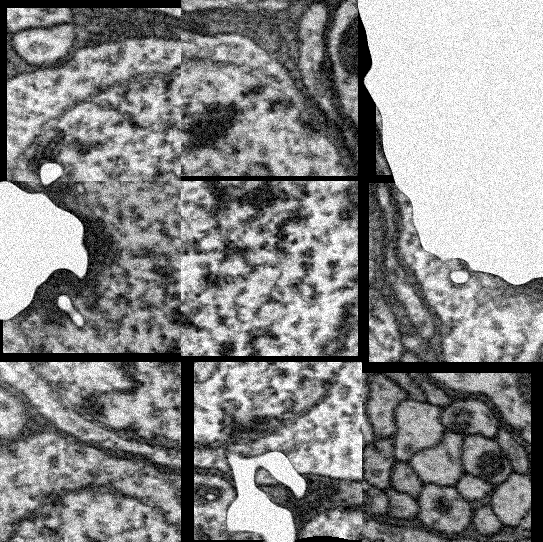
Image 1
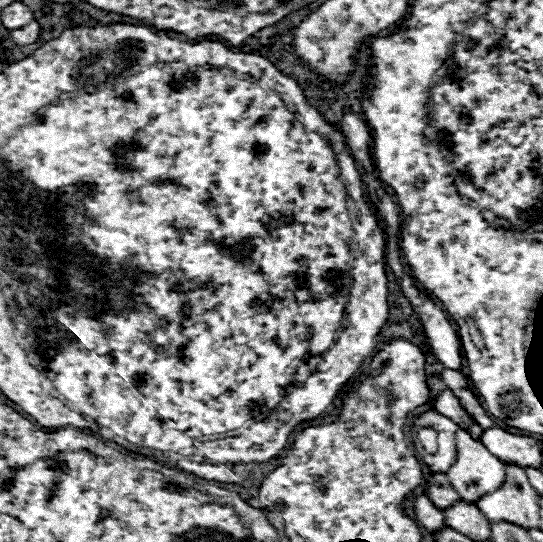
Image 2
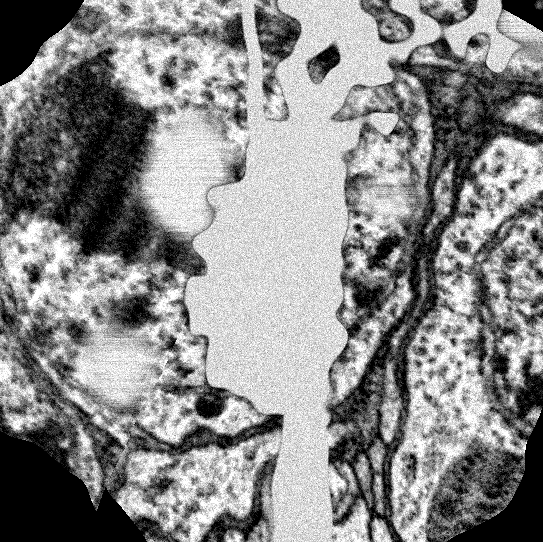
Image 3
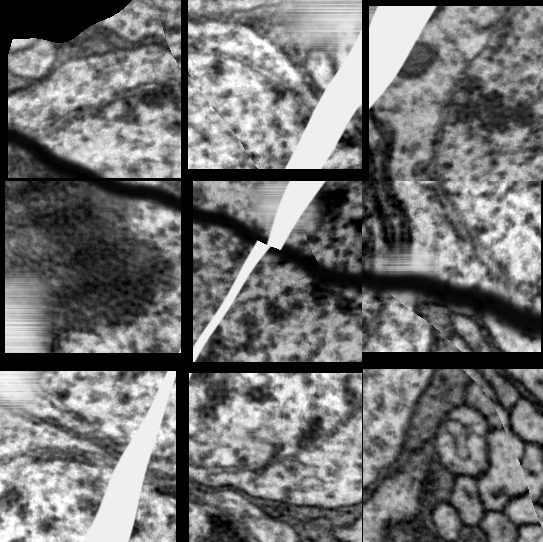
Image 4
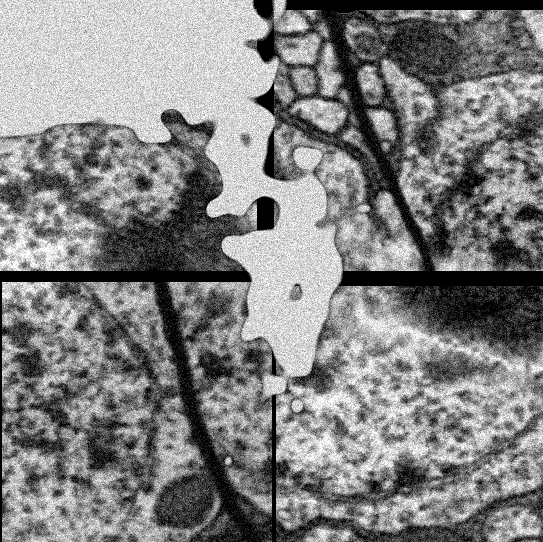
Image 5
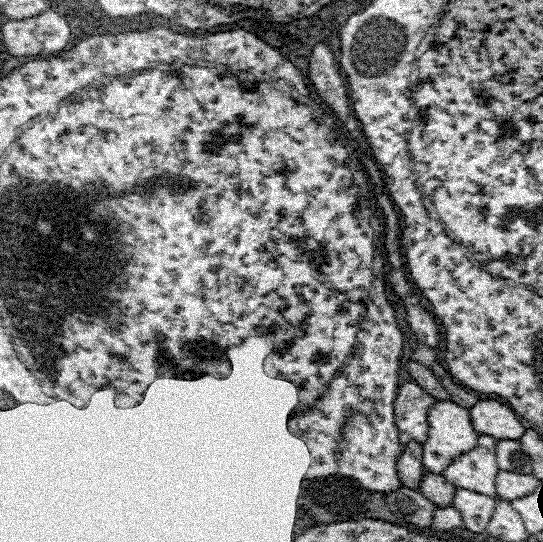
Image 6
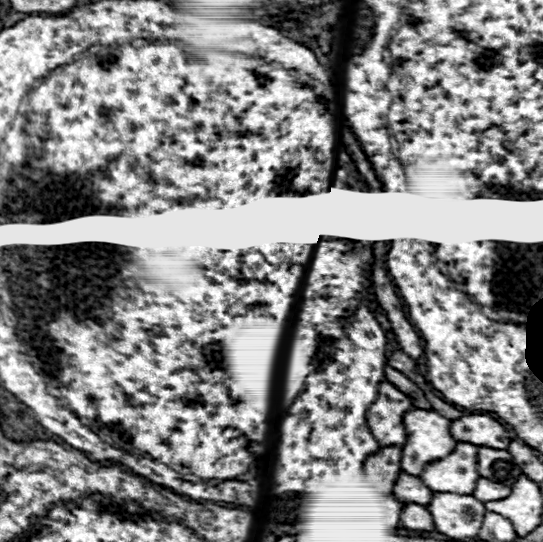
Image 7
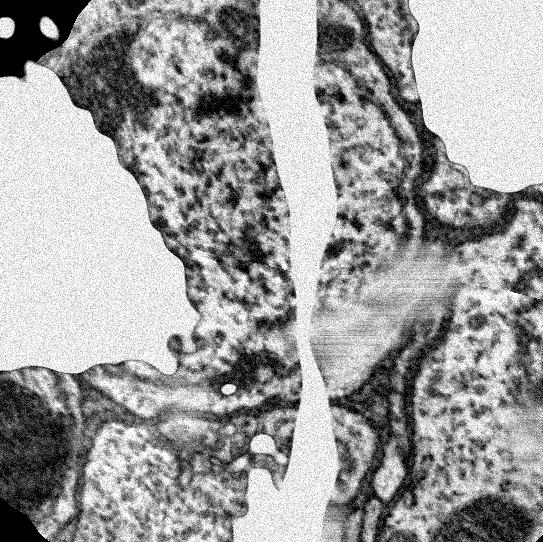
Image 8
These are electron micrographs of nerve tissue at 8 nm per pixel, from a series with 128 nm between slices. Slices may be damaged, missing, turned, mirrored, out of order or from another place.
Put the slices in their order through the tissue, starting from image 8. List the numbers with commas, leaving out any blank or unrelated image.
8, 2, 3, 4, 5, 6, 7, 1

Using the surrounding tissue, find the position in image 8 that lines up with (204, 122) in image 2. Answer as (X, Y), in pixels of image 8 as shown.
(341, 133)

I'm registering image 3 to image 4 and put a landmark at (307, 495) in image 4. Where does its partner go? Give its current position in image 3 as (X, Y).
(146, 422)

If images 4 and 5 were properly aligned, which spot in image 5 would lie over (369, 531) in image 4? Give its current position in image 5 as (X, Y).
(455, 48)

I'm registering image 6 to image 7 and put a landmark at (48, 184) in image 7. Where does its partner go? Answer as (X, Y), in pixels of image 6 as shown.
(43, 200)

